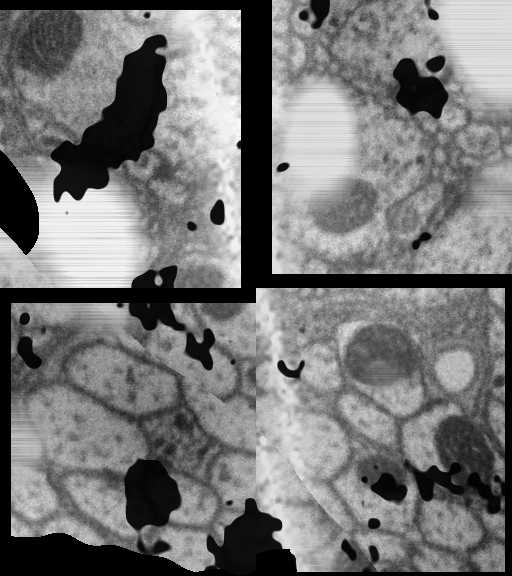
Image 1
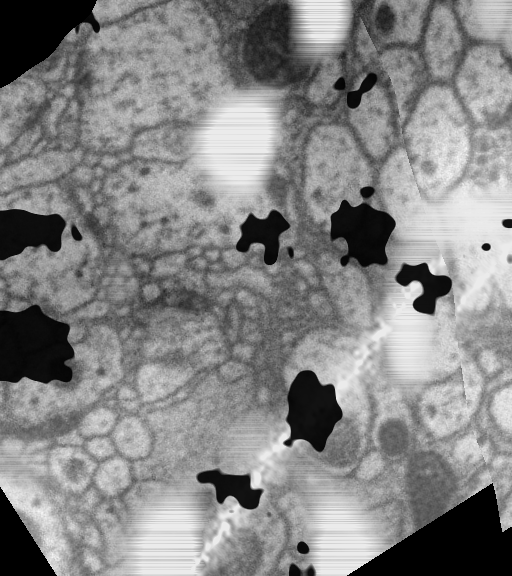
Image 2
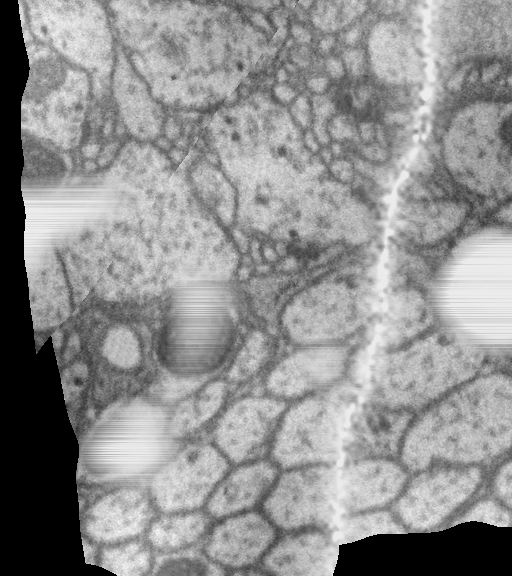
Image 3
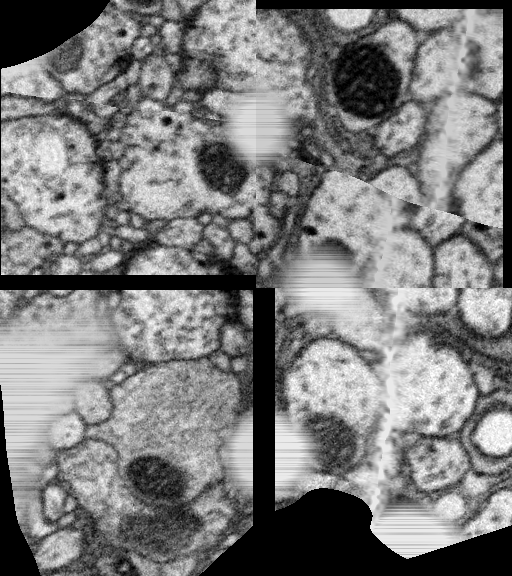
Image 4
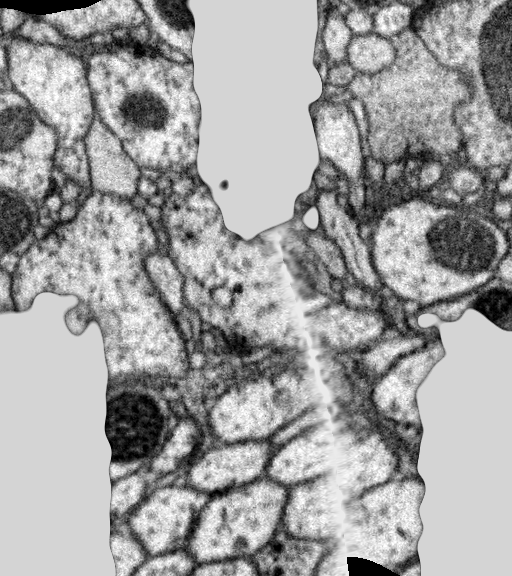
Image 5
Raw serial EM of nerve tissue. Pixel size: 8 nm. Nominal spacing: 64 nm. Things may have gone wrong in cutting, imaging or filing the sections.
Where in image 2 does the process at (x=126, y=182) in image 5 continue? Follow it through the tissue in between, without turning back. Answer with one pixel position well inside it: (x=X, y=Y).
(x=51, y=166)

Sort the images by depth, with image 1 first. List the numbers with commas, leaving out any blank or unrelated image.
1, 4, 2, 3, 5

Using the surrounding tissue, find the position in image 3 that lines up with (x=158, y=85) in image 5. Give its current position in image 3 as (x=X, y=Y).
(x=185, y=26)

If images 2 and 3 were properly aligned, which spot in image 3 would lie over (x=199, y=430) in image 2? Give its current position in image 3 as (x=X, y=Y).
(x=455, y=11)

